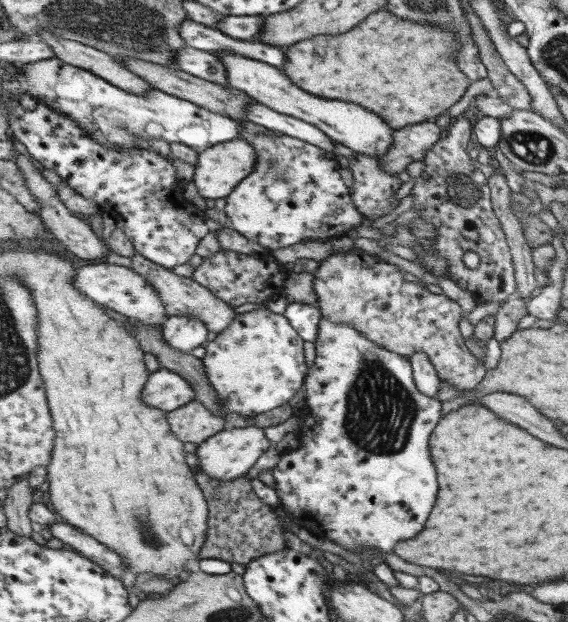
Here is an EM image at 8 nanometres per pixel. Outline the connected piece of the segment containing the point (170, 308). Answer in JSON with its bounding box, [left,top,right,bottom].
[130,254,238,333]

